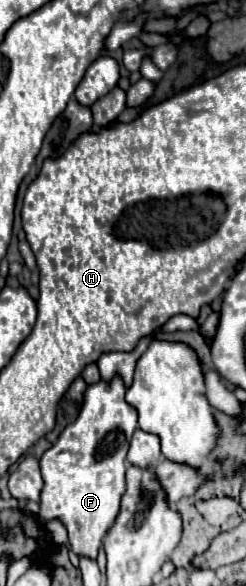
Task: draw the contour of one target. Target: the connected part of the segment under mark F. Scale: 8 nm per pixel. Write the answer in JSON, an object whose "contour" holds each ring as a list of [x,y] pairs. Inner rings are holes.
{"contour":[[[119,376],[111,382],[97,382],[85,390],[83,408],[59,440],[41,456],[43,490],[39,500],[39,518],[43,522],[59,520],[67,528],[71,550],[81,558],[97,558],[105,534],[119,514],[119,502],[125,492],[125,456],[129,440],[137,428],[137,414],[125,402],[125,386]]]}

